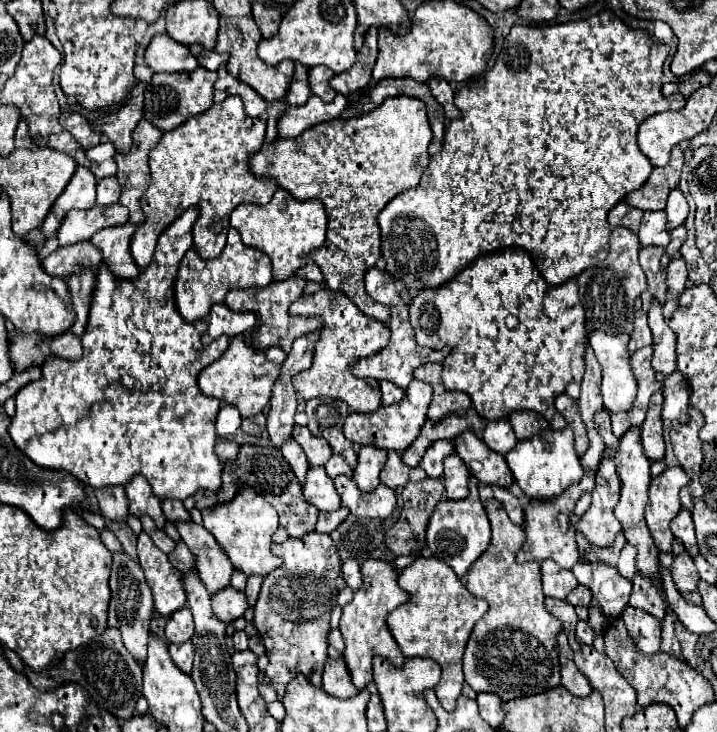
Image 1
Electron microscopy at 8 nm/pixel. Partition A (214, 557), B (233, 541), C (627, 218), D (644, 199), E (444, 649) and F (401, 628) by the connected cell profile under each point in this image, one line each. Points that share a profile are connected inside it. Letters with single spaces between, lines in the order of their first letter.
A
B
C
D
E F

